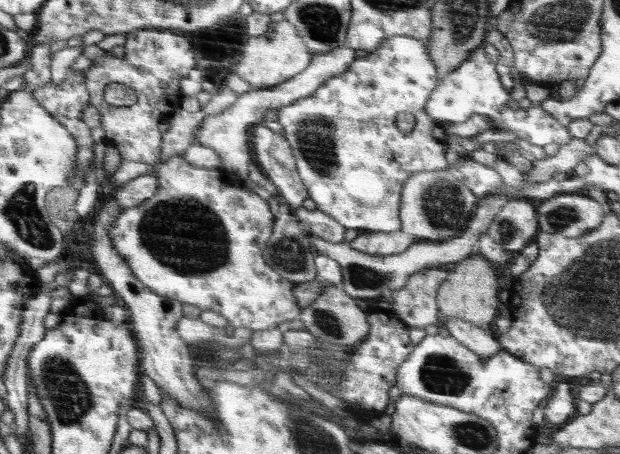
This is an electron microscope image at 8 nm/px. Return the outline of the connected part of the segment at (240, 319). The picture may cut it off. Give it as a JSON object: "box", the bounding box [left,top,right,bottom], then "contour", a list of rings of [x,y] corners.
{"box":[110,153,302,331],"contour":[[[177,153],[171,158],[167,158],[163,163],[159,163],[154,170],[156,178],[159,180],[159,190],[153,194],[152,198],[145,200],[138,206],[123,209],[122,215],[118,217],[114,226],[110,228],[110,238],[114,242],[115,251],[130,264],[134,271],[134,275],[138,277],[144,285],[150,289],[154,289],[159,295],[177,300],[179,303],[188,303],[195,305],[201,311],[213,311],[219,313],[234,328],[250,328],[252,331],[271,330],[281,324],[281,322],[293,321],[302,315],[302,308],[299,307],[295,295],[293,295],[294,282],[287,280],[271,266],[265,263],[262,250],[265,249],[267,240],[273,236],[275,230],[275,208],[271,208],[271,200],[263,200],[263,196],[259,196],[259,192],[255,192],[255,188],[251,188],[251,184],[247,184],[247,179],[235,174],[235,172],[227,171],[224,167],[202,168],[197,165],[189,164],[186,157],[182,153]]]}

